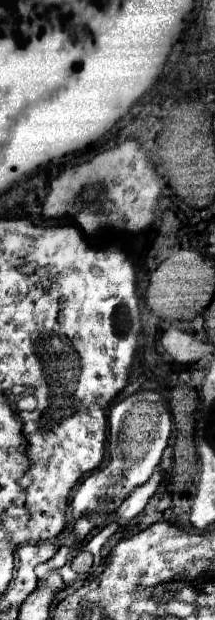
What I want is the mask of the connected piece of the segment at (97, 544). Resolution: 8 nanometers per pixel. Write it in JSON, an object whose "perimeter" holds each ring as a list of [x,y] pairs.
{"perimeter":[[[113,521],[113,523],[109,523],[101,533],[97,533],[81,551],[89,551],[93,557],[95,557],[95,561],[93,561],[93,569],[97,569],[99,565],[101,565],[101,547],[103,547],[103,543],[117,531],[117,527],[119,527],[119,523],[117,521]]]}

